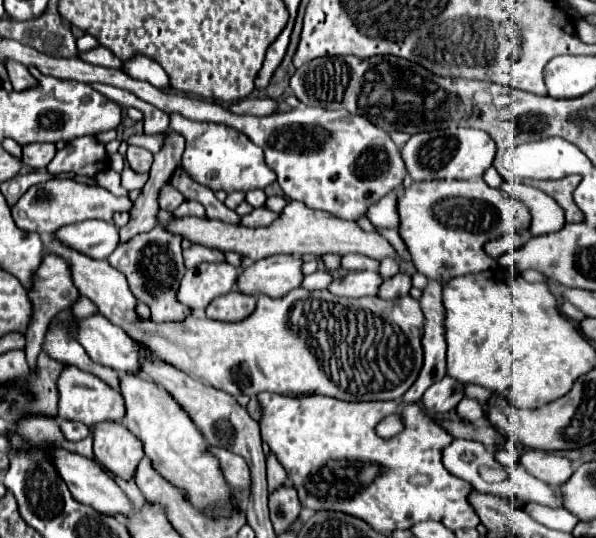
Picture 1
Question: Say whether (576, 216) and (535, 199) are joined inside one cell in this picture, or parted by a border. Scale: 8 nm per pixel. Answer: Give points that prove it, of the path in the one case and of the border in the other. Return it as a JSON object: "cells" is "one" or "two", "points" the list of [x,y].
{"cells":"two","points":[[532,185],[533,188],[538,188],[547,196],[553,198],[563,208],[567,222]]}

